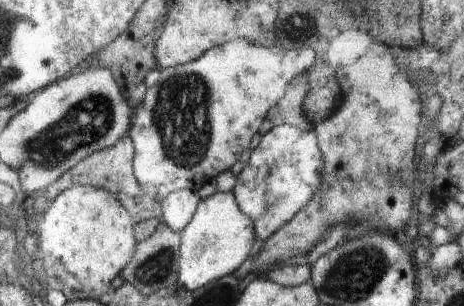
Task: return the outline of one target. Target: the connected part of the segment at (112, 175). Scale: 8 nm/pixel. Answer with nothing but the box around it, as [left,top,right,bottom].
[31,136,143,212]

